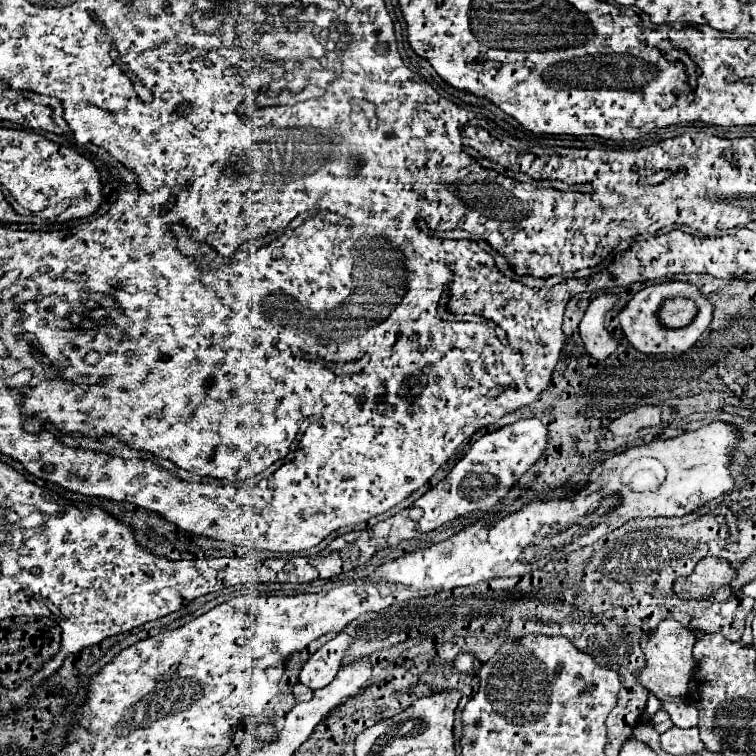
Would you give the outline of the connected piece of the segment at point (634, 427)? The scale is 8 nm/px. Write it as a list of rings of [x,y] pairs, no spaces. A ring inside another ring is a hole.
[[[642,405],[614,419],[608,429],[614,435],[632,435],[644,427],[656,427],[656,425],[660,425],[660,407]]]

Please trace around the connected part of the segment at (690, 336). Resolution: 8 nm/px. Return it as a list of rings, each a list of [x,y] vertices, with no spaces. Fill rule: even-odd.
[[[662,281],[662,283],[648,285],[648,287],[640,289],[640,291],[626,303],[626,307],[620,311],[620,325],[622,325],[622,333],[626,335],[626,339],[630,341],[630,345],[636,347],[636,349],[642,351],[642,353],[680,353],[680,351],[688,351],[688,349],[698,341],[698,337],[710,327],[712,313],[714,313],[712,303],[710,303],[710,301],[700,293],[700,289],[694,287],[692,283],[686,283],[686,281]],[[676,295],[694,299],[694,301],[698,303],[698,315],[696,315],[696,319],[692,321],[692,325],[688,325],[688,327],[684,327],[684,329],[664,329],[664,327],[660,327],[660,323],[658,323],[656,311],[658,311],[660,305],[664,303],[664,299],[676,297]]]

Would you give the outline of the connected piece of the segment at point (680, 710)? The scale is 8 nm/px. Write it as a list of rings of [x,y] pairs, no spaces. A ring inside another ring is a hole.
[[[660,701],[660,709],[666,711],[676,727],[688,729],[698,725],[698,709],[682,701]]]

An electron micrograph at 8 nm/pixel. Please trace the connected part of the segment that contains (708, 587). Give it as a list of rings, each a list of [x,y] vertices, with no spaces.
[[[704,557],[686,579],[678,577],[674,581],[674,593],[680,599],[726,601],[732,595],[730,581],[734,577],[736,571],[726,559]]]

